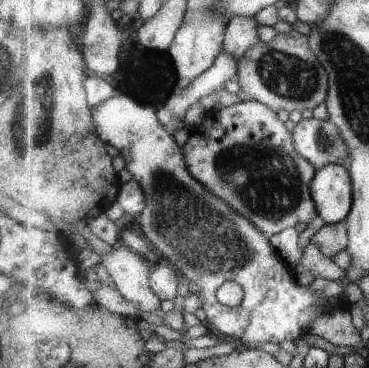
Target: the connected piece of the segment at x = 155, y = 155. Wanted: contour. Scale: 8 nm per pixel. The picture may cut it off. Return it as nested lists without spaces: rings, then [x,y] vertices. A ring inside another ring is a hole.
[[[117,93],[114,97],[111,97],[109,100],[103,101],[100,105],[92,107],[93,111],[93,120],[95,123],[96,133],[103,139],[107,144],[115,147],[121,157],[125,161],[125,168],[131,173],[133,179],[139,180],[140,185],[144,188],[144,191],[147,195],[147,204],[144,208],[144,211],[136,218],[144,235],[147,237],[147,241],[150,241],[157,249],[170,261],[172,264],[179,269],[190,282],[196,283],[201,287],[198,291],[202,298],[202,309],[207,314],[207,321],[212,323],[212,325],[223,333],[225,336],[232,336],[241,339],[242,345],[248,347],[256,347],[258,343],[282,343],[290,339],[294,341],[297,337],[302,337],[308,335],[310,329],[310,323],[314,321],[317,317],[320,317],[324,312],[331,310],[336,304],[340,305],[338,297],[323,296],[319,294],[319,291],[316,288],[308,288],[307,286],[300,285],[296,281],[294,276],[294,269],[287,264],[287,261],[284,261],[276,253],[273,245],[270,245],[270,241],[265,236],[265,233],[259,228],[256,227],[249,219],[246,219],[243,215],[240,215],[237,211],[234,211],[231,206],[222,201],[216,194],[213,194],[209,189],[206,189],[205,185],[202,185],[195,177],[191,176],[189,169],[185,163],[185,157],[183,154],[182,146],[176,141],[176,138],[171,132],[169,132],[165,125],[160,121],[160,118],[157,116],[157,110],[152,108],[152,106],[143,106],[140,103],[136,103],[132,97],[123,93]],[[226,281],[237,281],[245,289],[245,298],[243,304],[238,307],[226,307],[222,305],[220,301],[217,300],[216,290],[219,290]]]

